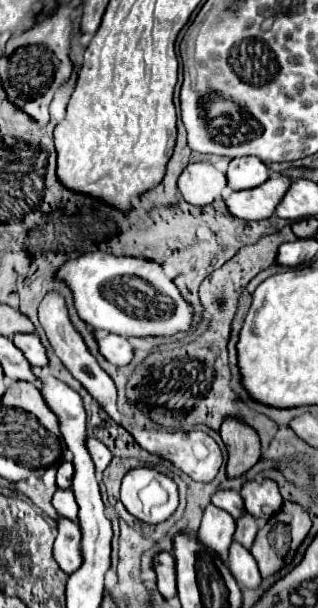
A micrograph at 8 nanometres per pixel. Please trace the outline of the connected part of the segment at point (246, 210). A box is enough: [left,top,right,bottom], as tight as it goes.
[223,175,293,221]

